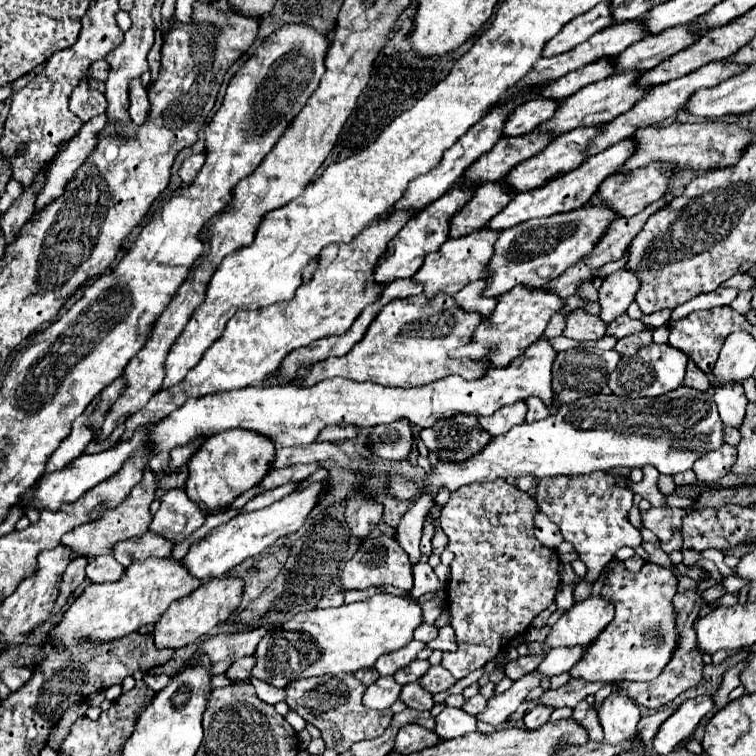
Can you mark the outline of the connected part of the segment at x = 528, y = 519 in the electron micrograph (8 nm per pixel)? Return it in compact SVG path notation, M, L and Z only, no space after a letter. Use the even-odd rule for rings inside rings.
M496 479L492 483L474 483L460 487L448 499L442 509L440 525L448 535L448 545L456 557L450 565L452 575L446 585L446 599L450 609L450 625L456 631L456 653L444 653L442 665L456 677L462 679L468 673L482 669L488 661L496 659L496 655L518 635L526 633L532 625L534 617L538 617L550 603L554 603L554 595L560 587L558 573L558 555L554 549L544 547L534 537L534 513L538 511L536 501L506 483L506 479Z

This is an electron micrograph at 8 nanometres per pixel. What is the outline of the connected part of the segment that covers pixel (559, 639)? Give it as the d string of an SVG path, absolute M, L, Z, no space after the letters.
M588 597L586 601L574 605L566 615L562 615L550 635L546 637L542 649L550 651L554 647L576 647L590 645L604 627L614 617L614 605L602 597Z

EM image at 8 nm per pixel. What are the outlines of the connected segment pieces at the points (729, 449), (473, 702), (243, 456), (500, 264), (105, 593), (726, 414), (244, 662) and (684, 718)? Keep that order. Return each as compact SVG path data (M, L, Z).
M724 443L718 451L710 451L702 459L698 459L698 463L694 463L692 471L696 473L698 481L714 483L720 477L724 477L734 463L736 463L736 449L728 443Z
M480 693L474 695L474 697L470 697L470 699L466 699L464 705L462 705L462 709L466 713L470 713L470 715L478 715L480 711L484 711L484 707L486 707L486 697L480 695Z
M230 429L218 435L212 435L206 439L206 443L200 447L200 451L190 459L188 463L188 481L186 481L186 495L190 495L190 501L198 503L202 511L206 513L218 513L224 511L236 497L240 497L244 491L260 483L268 469L270 461L274 459L274 445L268 437L258 435L254 431L242 431L242 429Z
M580 207L562 215L530 219L510 231L502 231L498 243L494 243L494 259L490 259L484 293L488 297L500 297L516 285L530 289L544 287L564 269L586 257L614 219L616 215L606 207Z
M168 557L134 561L120 581L110 585L88 585L86 591L64 613L64 619L52 629L50 641L64 645L90 641L92 645L100 645L120 639L144 625L154 625L172 601L190 595L200 585L202 583L198 583L198 579L194 579L194 575L190 575L180 561Z
M728 383L728 385L718 387L714 391L714 401L718 405L718 411L720 411L720 417L722 417L724 425L740 429L742 419L746 415L746 405L748 405L742 385Z
M250 655L250 657L242 657L242 659L234 661L234 663L226 669L224 675L226 675L230 681L244 681L244 679L250 677L250 671L252 671L254 663L256 663L254 655Z
M700 695L692 701L682 703L666 723L658 729L658 735L654 737L652 749L658 755L668 755L682 739L690 737L700 723L700 719L712 711L712 695Z

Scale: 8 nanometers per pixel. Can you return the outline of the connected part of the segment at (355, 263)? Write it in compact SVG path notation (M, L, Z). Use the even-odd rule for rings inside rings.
M396 211L384 221L370 223L370 227L358 233L350 243L328 245L322 251L322 257L318 257L318 267L312 273L312 279L298 287L294 299L260 307L256 311L238 311L228 321L222 337L202 355L200 363L190 369L178 385L158 391L148 401L148 405L142 411L130 415L126 423L152 425L182 407L182 403L190 397L204 397L248 385L262 385L262 379L276 371L290 351L306 347L322 337L346 333L360 311L380 297L382 285L372 281L372 271L386 251L388 241L406 225L410 217L412 213L408 211Z

